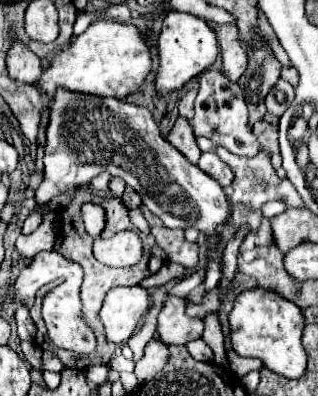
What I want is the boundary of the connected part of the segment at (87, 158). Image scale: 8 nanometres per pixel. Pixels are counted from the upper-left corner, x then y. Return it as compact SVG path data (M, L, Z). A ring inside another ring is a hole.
M57 90L49 106L51 118L47 126L47 152L43 158L45 176L41 186L35 190L35 202L45 204L65 190L89 184L99 172L119 176L141 194L143 204L167 228L185 230L193 226L207 236L209 248L203 286L207 292L215 288L219 280L223 280L217 246L229 220L227 196L219 182L203 174L199 166L187 162L179 150L169 146L147 108L117 98L73 94L67 90Z

